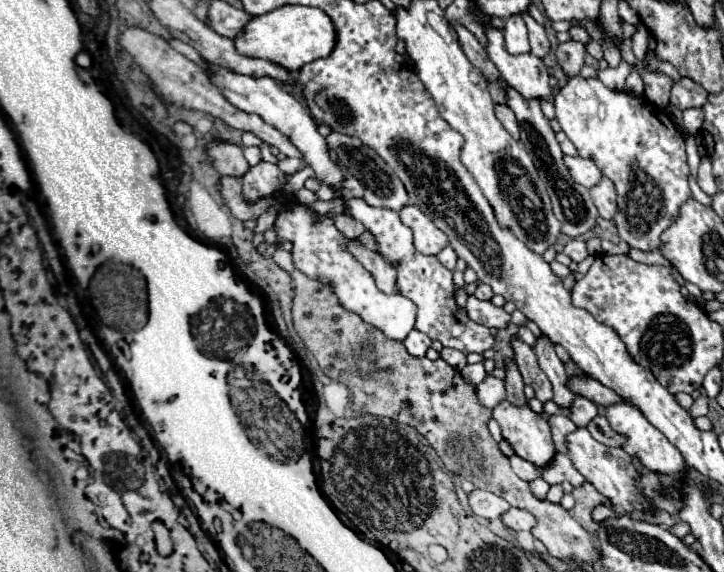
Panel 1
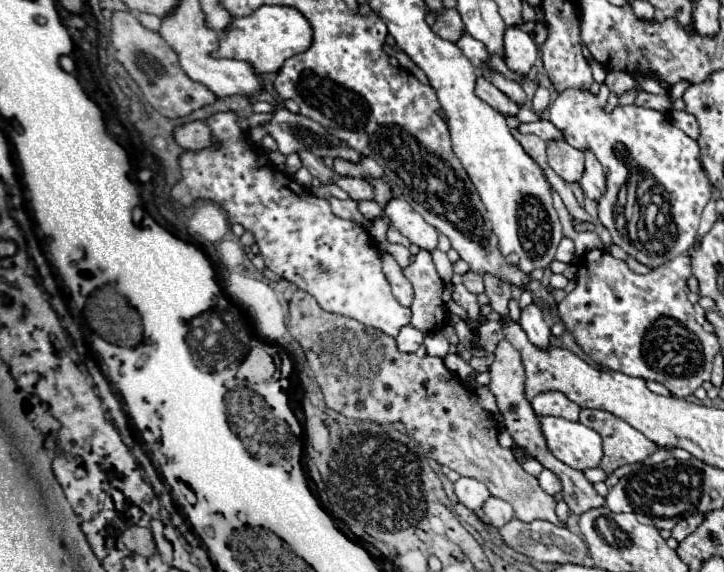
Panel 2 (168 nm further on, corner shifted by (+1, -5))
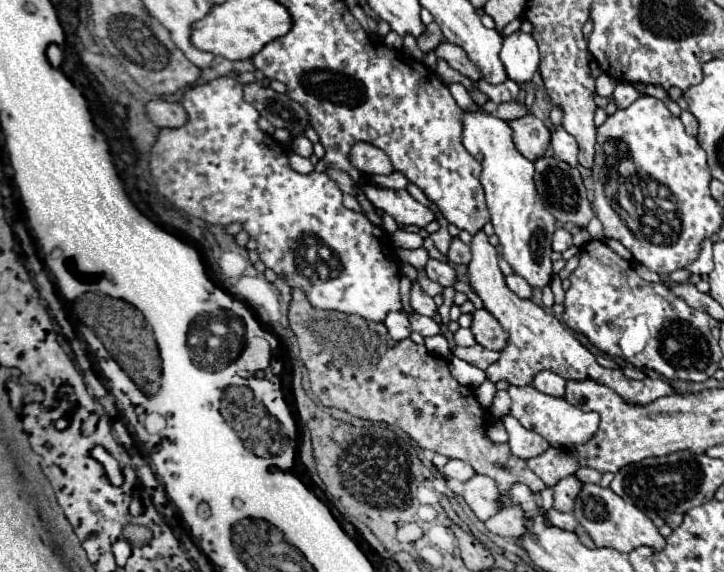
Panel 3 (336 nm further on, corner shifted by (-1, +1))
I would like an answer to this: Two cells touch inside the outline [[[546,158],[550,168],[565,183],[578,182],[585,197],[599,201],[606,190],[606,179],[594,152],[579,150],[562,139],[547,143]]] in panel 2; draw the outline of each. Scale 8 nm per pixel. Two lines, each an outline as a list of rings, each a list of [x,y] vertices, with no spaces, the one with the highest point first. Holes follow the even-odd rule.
[[[565,139],[550,141],[546,146],[547,163],[565,183],[579,182],[585,171],[583,150],[572,147]]]
[[[583,149],[583,154],[585,171],[583,171],[583,176],[578,183],[585,197],[597,202],[606,190],[605,173],[601,163],[599,163],[599,160],[594,156],[594,152]]]

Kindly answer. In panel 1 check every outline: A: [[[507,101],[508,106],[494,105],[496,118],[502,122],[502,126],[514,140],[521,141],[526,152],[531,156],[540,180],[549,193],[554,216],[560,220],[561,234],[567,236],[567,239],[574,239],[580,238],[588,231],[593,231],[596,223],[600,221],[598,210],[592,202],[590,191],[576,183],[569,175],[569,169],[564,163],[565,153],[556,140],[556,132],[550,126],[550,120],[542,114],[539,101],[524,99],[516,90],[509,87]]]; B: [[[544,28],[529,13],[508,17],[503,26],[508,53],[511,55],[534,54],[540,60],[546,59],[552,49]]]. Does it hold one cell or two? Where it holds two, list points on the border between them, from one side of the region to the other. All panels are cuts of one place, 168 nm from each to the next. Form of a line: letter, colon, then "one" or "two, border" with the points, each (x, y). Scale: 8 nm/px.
A: two, border (509, 106), (514, 113), (521, 140)
B: two, border (522, 16), (527, 31), (530, 53)

